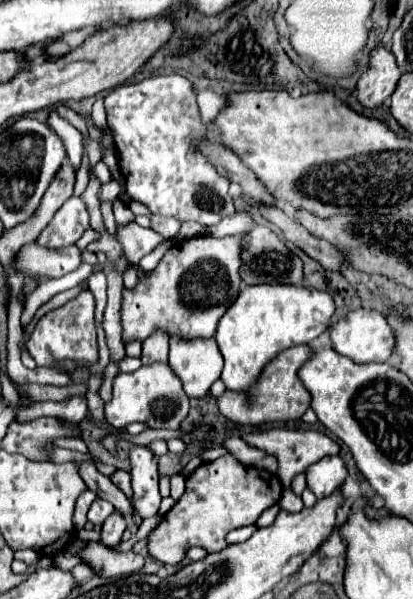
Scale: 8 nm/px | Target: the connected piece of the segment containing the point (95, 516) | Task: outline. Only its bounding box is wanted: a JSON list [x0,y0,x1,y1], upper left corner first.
[89,499,113,525]

